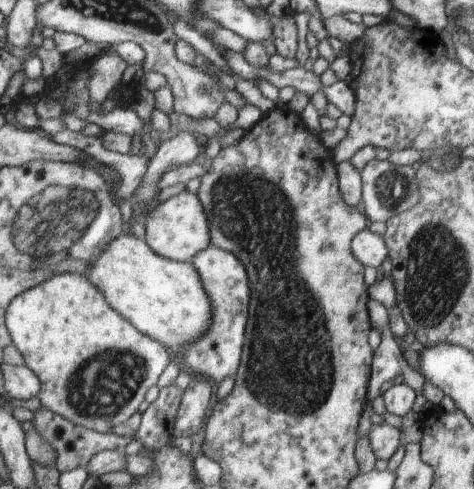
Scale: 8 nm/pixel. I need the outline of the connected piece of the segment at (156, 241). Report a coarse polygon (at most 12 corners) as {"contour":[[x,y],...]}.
{"contour":[[186,190],[144,219],[155,254],[191,263],[210,244],[198,195]]}

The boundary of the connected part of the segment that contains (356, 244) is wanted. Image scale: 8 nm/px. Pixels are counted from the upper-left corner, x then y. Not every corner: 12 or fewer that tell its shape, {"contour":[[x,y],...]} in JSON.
{"contour":[[362,230],[350,249],[363,266],[373,268],[389,255],[382,236]]}

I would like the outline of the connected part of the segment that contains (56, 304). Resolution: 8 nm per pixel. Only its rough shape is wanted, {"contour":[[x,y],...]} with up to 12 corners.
{"contour":[[87,277],[7,310],[40,406],[100,433],[167,364]]}

